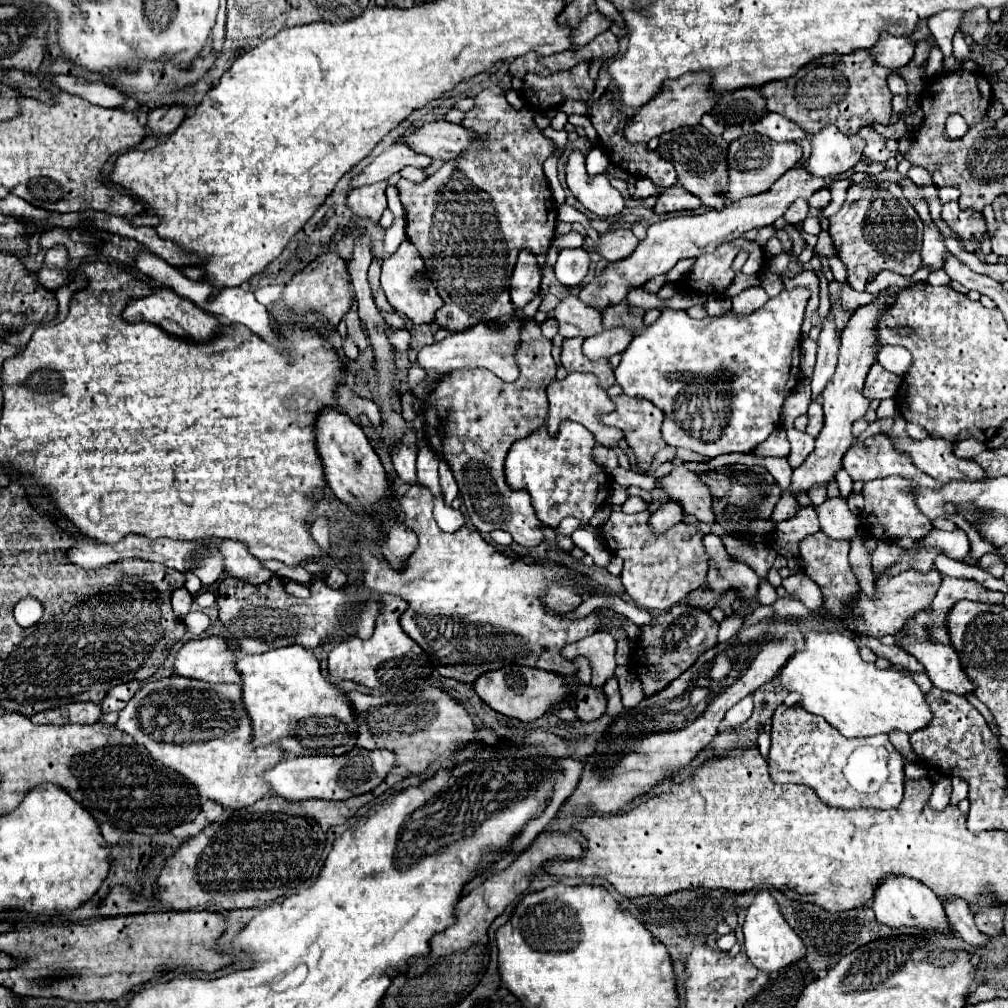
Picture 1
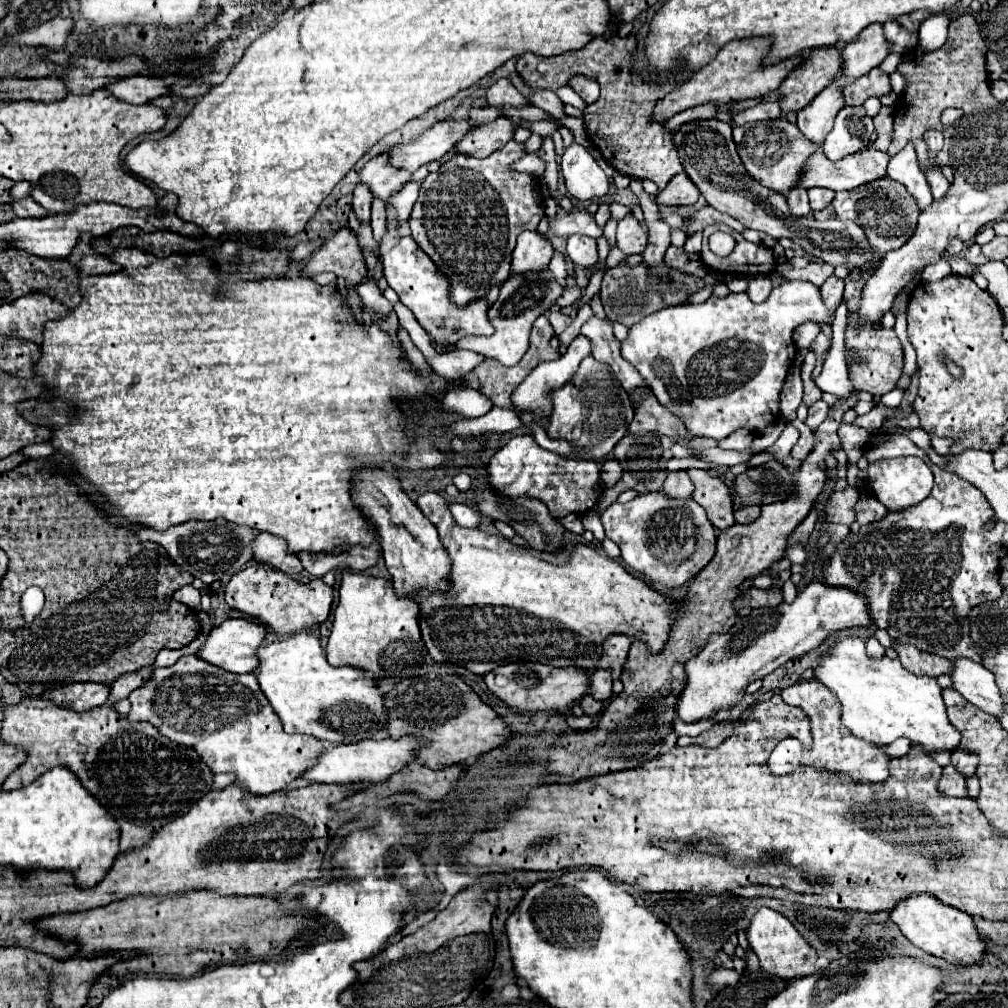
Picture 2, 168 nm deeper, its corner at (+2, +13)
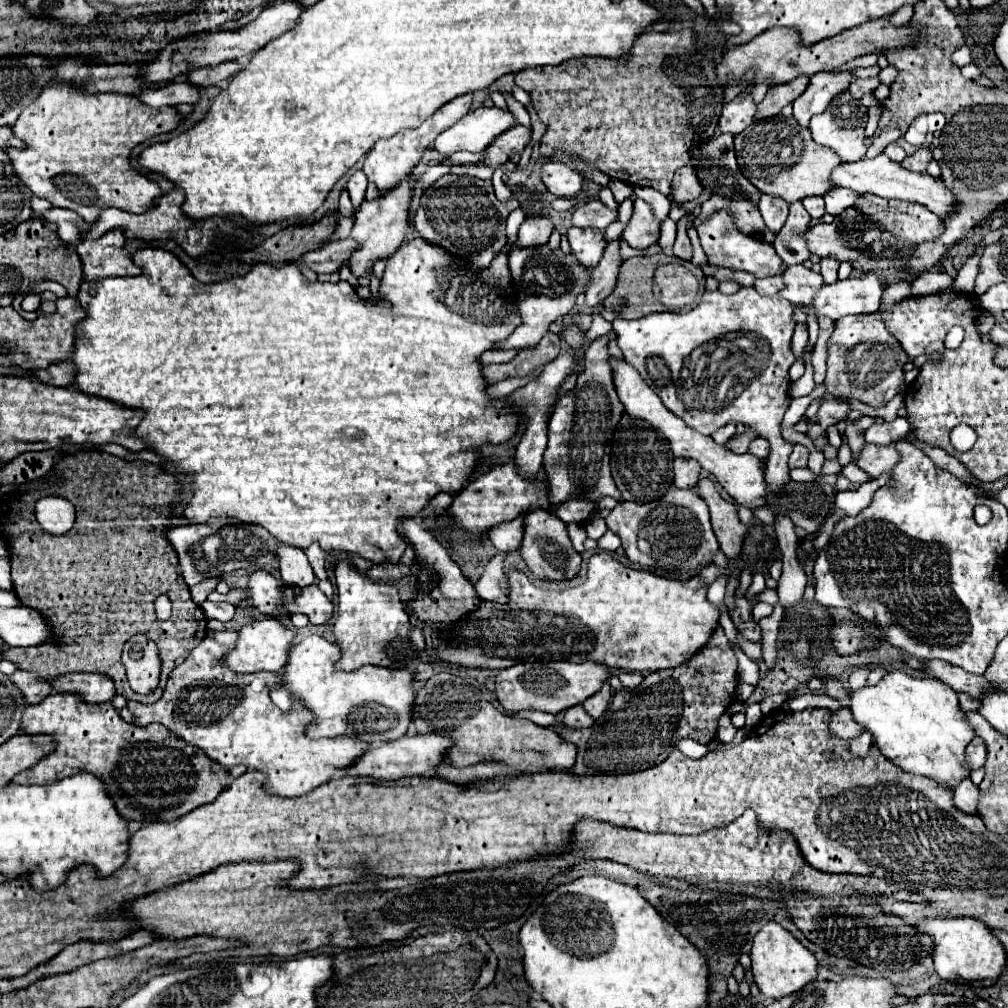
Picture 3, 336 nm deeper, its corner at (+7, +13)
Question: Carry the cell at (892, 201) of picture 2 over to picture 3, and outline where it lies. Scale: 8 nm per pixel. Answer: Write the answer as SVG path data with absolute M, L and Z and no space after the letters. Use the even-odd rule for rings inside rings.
M860 194L856 204L852 206L854 210L858 210L862 216L866 216L868 220L872 220L872 224L876 222L876 228L880 228L882 232L892 234L898 240L904 242L922 242L922 240L932 240L936 238L936 234L940 234L940 218L936 218L936 214L932 214L928 208L920 206L918 202L908 202L908 200L896 200L896 198L880 198L876 194Z

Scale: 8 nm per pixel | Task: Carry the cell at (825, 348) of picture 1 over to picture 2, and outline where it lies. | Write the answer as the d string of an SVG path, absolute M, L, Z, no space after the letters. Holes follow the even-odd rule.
M831 274L831 276L825 280L825 284L821 286L821 292L823 292L825 304L827 304L831 310L833 310L833 306L837 308L837 304L839 304L841 298L843 298L843 280L837 278L835 274Z

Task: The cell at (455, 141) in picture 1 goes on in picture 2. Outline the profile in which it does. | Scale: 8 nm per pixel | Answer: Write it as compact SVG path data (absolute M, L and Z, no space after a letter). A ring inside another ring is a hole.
M497 118L495 122L479 124L477 128L469 130L469 134L463 136L457 148L463 154L487 158L489 154L501 150L513 138L513 132L515 132L515 126L509 118Z

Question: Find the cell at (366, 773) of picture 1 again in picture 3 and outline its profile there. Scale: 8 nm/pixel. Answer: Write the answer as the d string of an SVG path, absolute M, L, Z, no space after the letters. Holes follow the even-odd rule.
M438 734L426 736L402 736L398 740L386 742L376 748L368 748L360 758L356 758L348 768L346 774L350 776L372 776L382 780L396 780L404 776L432 776L436 764L444 756L444 750L452 746L452 740Z

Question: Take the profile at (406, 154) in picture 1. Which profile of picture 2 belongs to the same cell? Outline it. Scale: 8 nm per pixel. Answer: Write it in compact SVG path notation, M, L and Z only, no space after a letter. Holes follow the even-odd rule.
M469 120L459 122L437 122L431 130L423 132L413 142L397 144L391 150L391 164L415 172L419 166L439 160L447 154L475 124Z

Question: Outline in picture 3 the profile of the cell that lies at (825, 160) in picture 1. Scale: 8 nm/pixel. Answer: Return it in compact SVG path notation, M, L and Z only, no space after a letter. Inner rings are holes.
M844 92L832 102L832 106L828 106L828 110L824 114L818 114L812 118L812 122L810 122L812 138L816 140L816 144L832 148L844 162L854 162L856 158L862 158L866 154L866 148L868 148L864 142L866 116L868 116L866 106L852 100L852 96L848 92Z

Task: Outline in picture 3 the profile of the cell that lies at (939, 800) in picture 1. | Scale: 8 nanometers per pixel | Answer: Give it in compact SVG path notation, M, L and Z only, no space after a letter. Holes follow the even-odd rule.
M970 778L960 780L954 788L954 804L966 812L966 814L976 814L976 806L978 806L978 788L970 782Z

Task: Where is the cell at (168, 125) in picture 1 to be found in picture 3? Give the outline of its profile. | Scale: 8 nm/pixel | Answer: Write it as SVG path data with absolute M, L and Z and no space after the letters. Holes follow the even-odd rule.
M222 62L220 66L214 68L200 68L200 70L192 70L186 76L186 82L198 86L198 88L208 88L208 86L218 86L222 80L232 78L238 72L238 64L232 62Z

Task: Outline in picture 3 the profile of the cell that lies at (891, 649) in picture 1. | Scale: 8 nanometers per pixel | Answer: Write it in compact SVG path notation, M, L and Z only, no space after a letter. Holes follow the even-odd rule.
M924 660L922 668L918 672L922 672L924 676L930 676L930 678L938 678L938 680L946 682L952 690L966 692L972 698L976 698L976 694L980 694L980 690L992 688L992 684L988 684L986 678L968 674L968 672L960 670L958 666L952 666L944 660Z

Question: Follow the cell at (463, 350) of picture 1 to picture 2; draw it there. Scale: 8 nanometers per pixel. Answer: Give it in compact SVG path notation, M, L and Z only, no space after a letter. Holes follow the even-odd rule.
M543 268L541 272L529 272L523 278L517 274L511 274L511 278L505 280L505 284L501 286L497 302L489 310L489 318L491 318L491 324L495 326L495 334L493 336L465 336L449 350L465 348L465 350L479 352L487 358L495 358L503 366L515 366L529 348L529 334L533 328L533 322L541 314L545 314L557 302L561 294L563 294L563 286L555 278L551 278L547 268Z

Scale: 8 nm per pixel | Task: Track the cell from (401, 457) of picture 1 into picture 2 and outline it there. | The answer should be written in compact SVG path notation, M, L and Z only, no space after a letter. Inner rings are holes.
M495 406L489 414L475 418L475 420L459 420L451 424L451 430L455 434L465 434L465 436L475 436L475 434L483 434L483 432L513 432L517 428L525 426L525 422L521 420L521 414L517 414L515 410L509 408L499 408Z

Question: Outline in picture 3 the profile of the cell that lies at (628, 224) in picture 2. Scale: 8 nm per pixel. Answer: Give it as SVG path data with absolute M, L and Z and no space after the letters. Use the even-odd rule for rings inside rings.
M636 200L634 202L634 212L632 218L628 220L622 238L638 250L648 248L650 244L658 242L658 234L660 234L660 226L652 216L650 206L644 200Z

